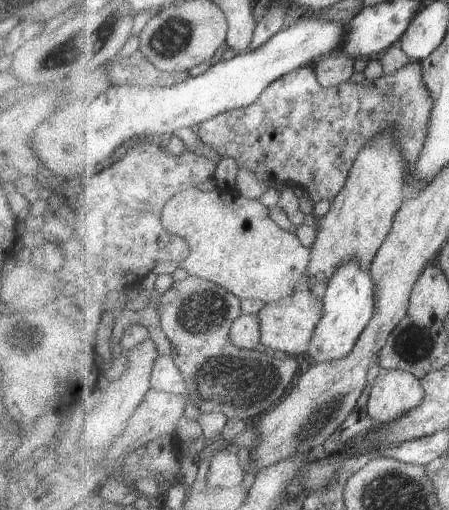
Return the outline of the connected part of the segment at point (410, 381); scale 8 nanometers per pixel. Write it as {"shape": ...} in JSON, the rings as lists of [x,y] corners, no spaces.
{"shape":[[[381,369],[368,399],[368,414],[389,425],[415,411],[426,398],[422,380],[411,372]]]}

